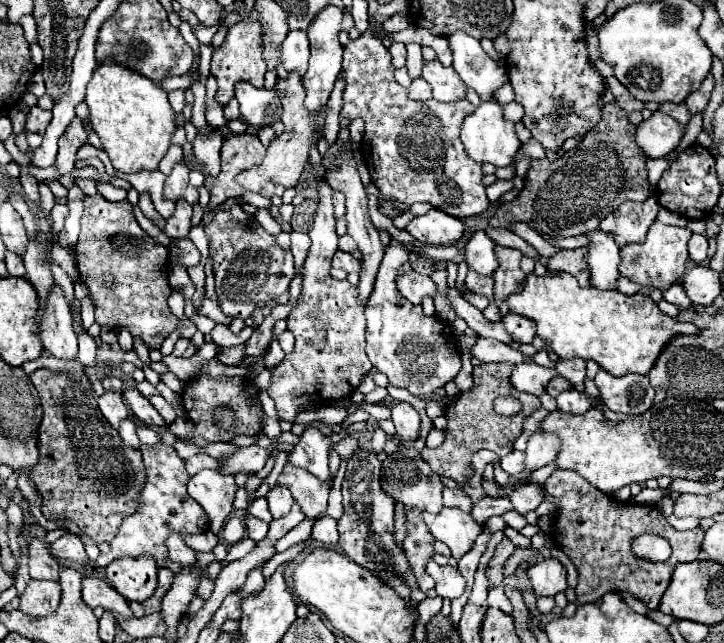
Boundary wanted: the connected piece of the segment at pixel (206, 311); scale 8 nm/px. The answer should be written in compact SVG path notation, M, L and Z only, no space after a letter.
M205 298L203 300L203 306L197 310L199 314L203 314L203 316L209 316L211 320L215 320L217 324L225 324L225 326L229 326L231 322L233 322L232 318L229 316L225 316L223 312L221 312L221 308L219 308L219 304L215 304L213 300L209 300L209 298Z

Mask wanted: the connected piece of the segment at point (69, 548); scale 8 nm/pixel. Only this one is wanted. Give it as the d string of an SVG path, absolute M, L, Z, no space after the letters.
M63 534L61 538L57 538L49 546L49 552L51 552L53 558L59 558L59 560L73 560L73 562L79 562L79 564L89 562L85 548L83 548L83 542L75 534Z

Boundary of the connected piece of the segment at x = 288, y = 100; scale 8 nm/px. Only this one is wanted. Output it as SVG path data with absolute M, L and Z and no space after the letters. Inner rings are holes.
M289 74L287 82L285 80L279 80L277 82L277 90L279 94L283 96L281 98L281 104L283 104L283 116L281 116L281 122L285 124L285 130L277 136L277 142L269 144L265 148L265 158L261 164L257 164L255 168L247 170L247 172L241 172L237 176L237 182L249 190L249 192L259 192L261 186L265 182L275 182L275 184L281 184L283 188L295 188L297 182L299 182L299 176L303 172L303 166L305 162L309 160L309 148L313 144L313 140L319 140L321 136L321 126L325 124L325 110L317 116L311 116L305 106L303 106L303 100L305 100L305 88L303 88L303 82L297 74ZM313 124L319 124L319 130L313 128Z

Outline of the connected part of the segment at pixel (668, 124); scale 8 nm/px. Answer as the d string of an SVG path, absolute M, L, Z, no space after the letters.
M653 112L649 120L637 126L635 142L647 158L667 156L683 138L685 126L663 112Z

